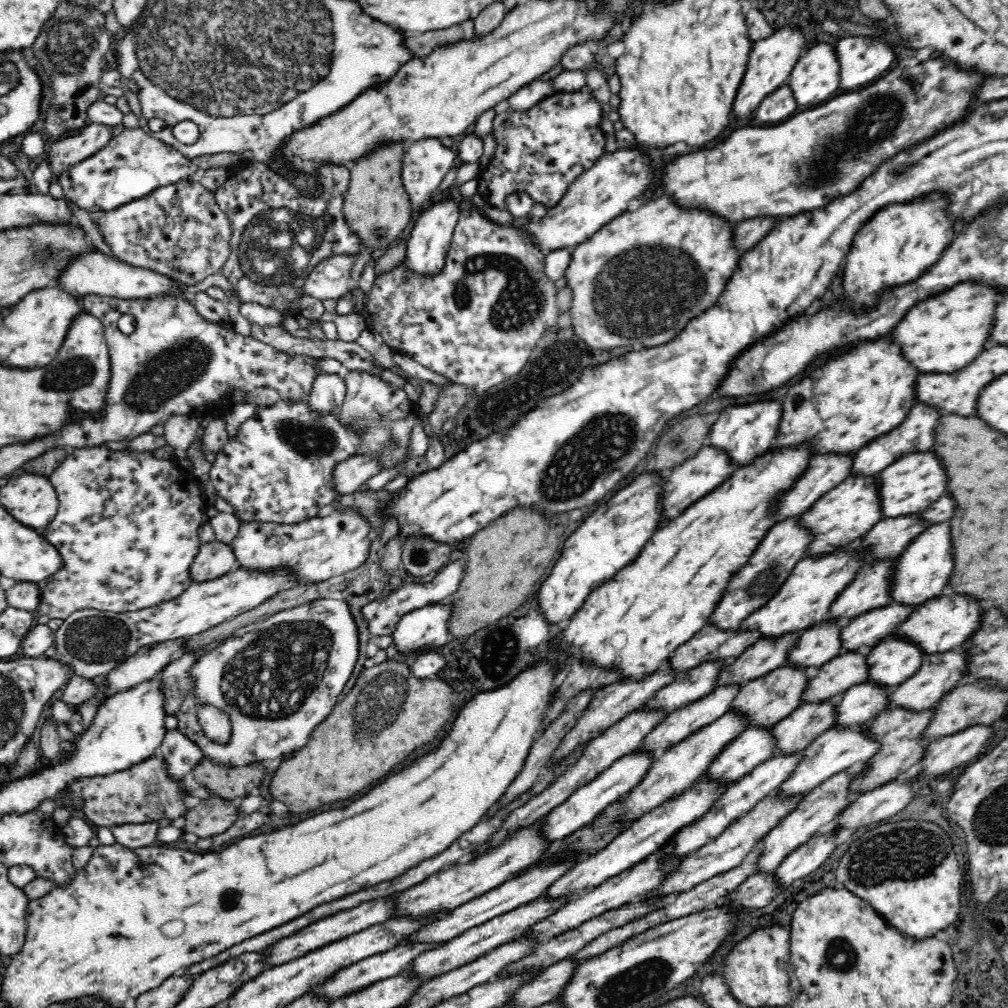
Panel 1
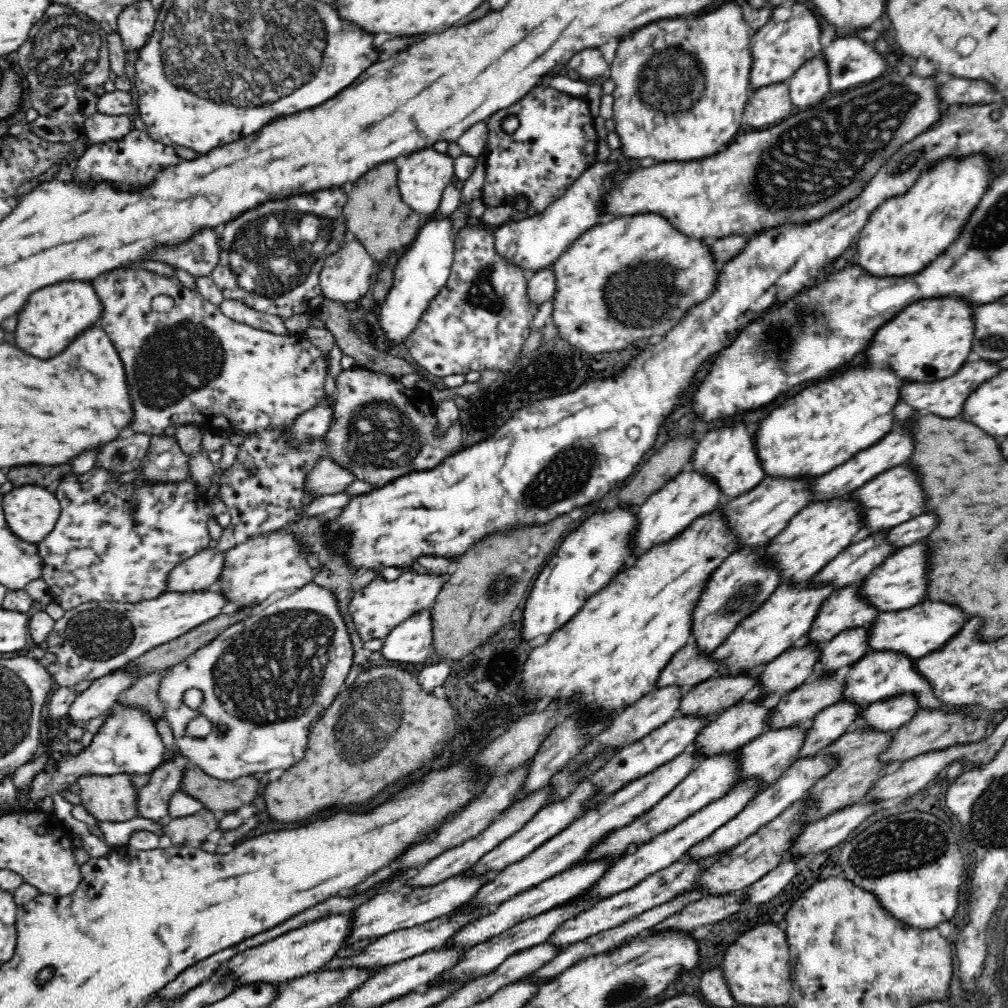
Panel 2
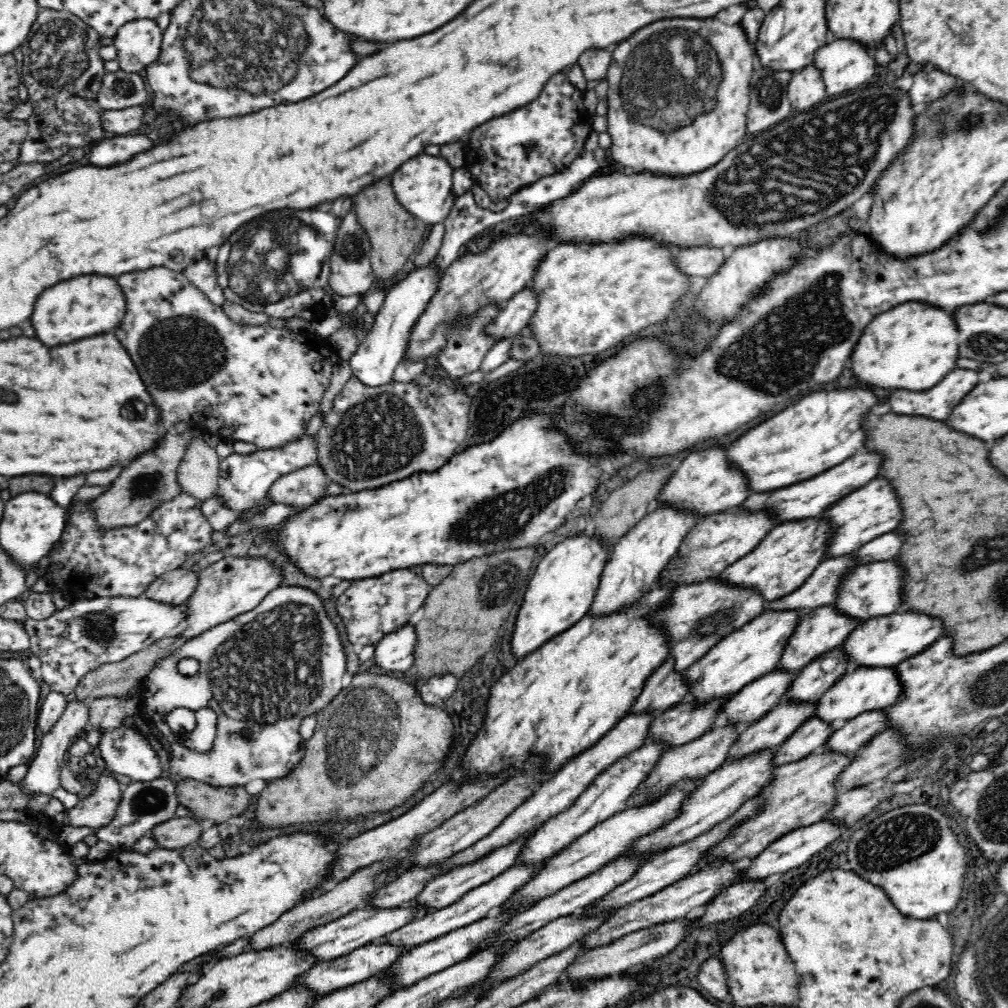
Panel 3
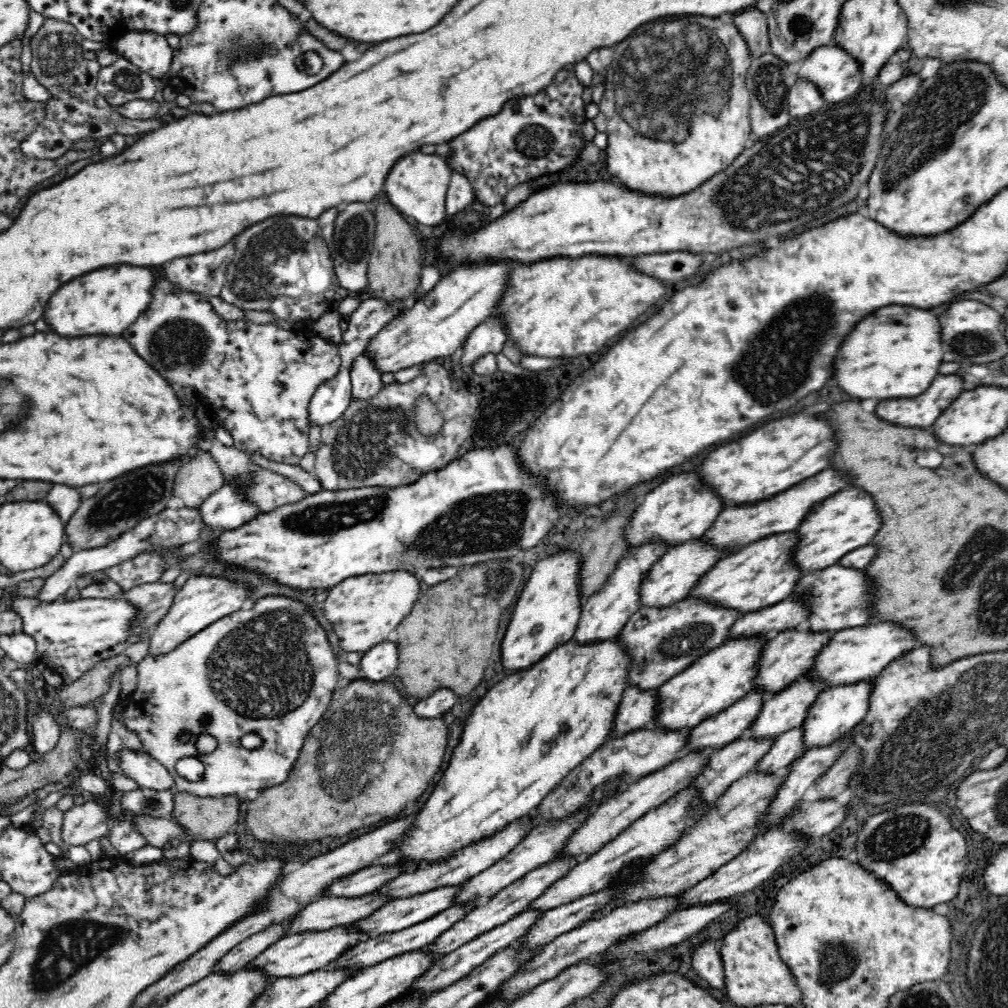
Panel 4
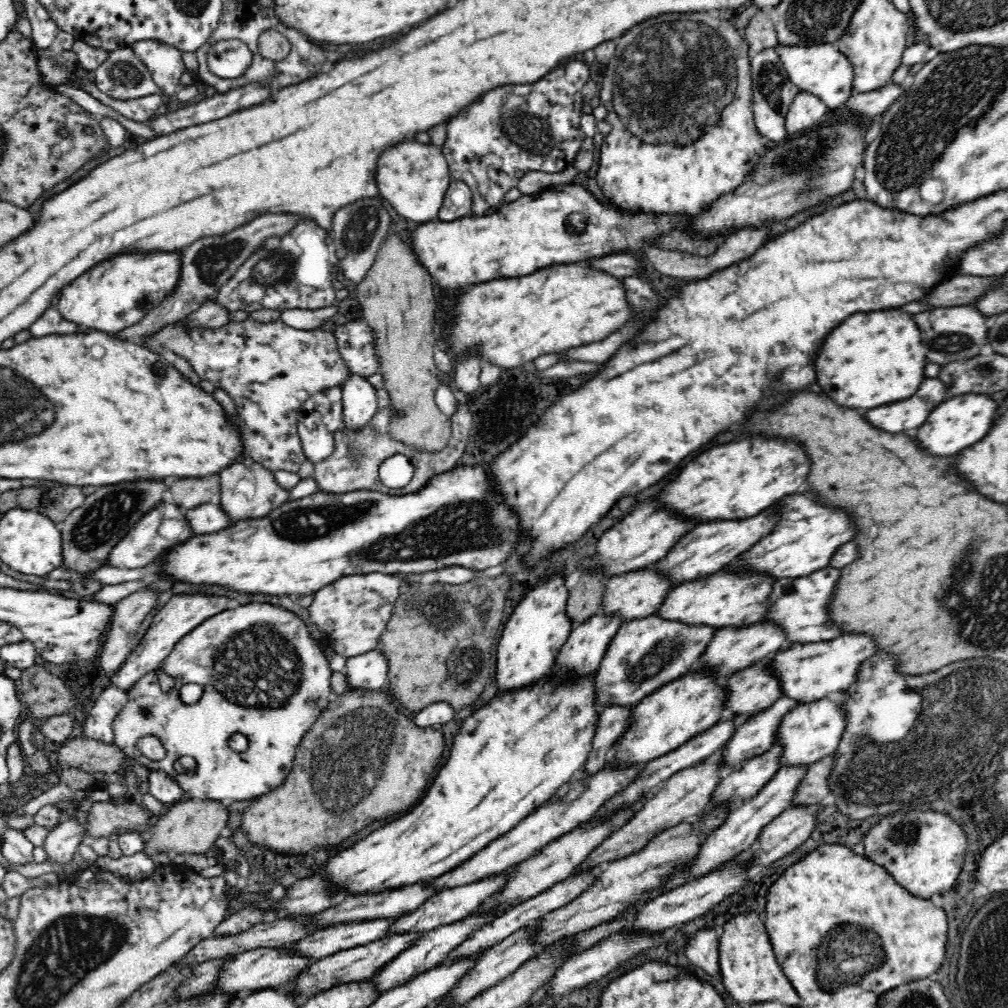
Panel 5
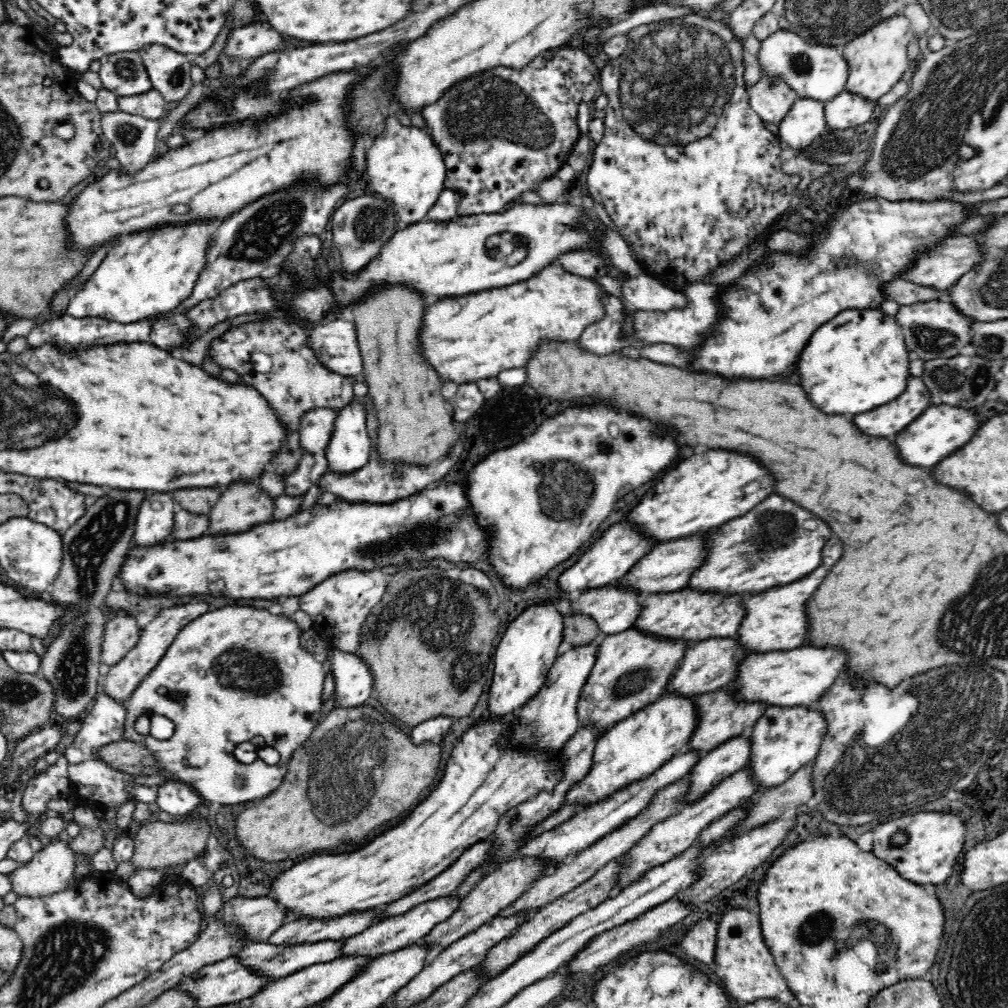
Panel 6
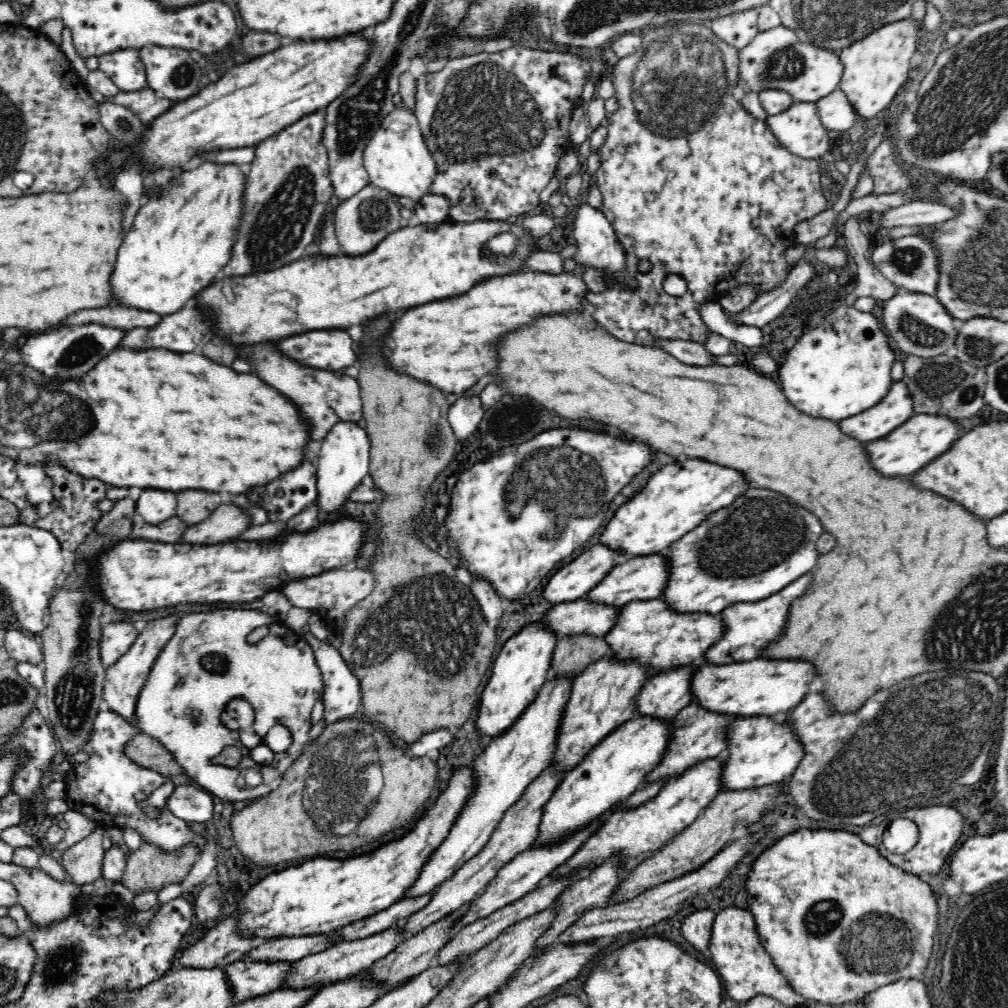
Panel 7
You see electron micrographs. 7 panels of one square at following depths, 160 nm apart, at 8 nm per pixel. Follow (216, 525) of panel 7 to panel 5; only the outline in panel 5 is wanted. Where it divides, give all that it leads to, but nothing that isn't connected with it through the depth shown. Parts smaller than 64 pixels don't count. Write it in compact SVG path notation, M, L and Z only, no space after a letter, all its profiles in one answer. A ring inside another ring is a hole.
M240 456L232 466L220 472L220 487L221 493L216 499L234 523L242 519L262 518L291 501L290 490L278 484L274 471L264 468L248 456Z

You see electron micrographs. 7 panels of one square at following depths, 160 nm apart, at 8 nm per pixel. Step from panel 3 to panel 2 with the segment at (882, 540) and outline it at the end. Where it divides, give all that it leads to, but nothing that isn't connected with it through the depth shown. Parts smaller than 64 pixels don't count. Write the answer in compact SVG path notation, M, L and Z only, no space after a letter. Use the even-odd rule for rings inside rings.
M928 512L928 514L916 516L912 520L900 524L900 526L892 527L887 537L896 548L908 546L908 544L914 544L920 538L928 536L936 526L938 526L938 518L932 512Z

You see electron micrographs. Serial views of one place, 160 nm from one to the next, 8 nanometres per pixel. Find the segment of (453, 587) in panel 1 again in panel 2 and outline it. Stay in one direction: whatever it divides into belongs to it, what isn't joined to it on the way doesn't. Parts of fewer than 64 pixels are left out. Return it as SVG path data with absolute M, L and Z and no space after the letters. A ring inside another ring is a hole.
M414 570L402 573L393 582L388 582L381 576L372 580L351 596L349 611L358 634L364 641L372 638L385 639L395 626L410 618L410 615L430 609L447 580L448 574L419 574Z

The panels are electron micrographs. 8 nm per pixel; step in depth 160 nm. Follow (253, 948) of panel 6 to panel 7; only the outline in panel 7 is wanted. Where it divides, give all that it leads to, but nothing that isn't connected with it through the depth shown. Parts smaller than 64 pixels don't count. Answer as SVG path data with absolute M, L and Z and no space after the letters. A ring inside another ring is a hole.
M240 958L240 960L233 961L228 964L226 968L226 977L230 981L230 986L235 992L235 1004L248 1000L250 997L262 996L268 994L272 990L284 985L288 972L294 968L298 960L294 963L290 960L281 960L281 962L270 962L270 960L252 960L251 958Z

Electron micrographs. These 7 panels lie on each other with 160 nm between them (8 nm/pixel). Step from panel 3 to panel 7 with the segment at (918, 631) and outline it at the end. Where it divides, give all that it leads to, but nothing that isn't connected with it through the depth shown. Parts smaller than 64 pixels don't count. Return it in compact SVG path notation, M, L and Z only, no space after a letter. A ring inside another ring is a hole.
M756 658L742 664L710 664L702 667L692 677L691 691L694 702L712 712L740 715L742 718L774 716L778 712L788 714L790 708L796 708L804 700L806 690L812 686L812 680L816 678L818 674L814 672L814 666L806 660Z

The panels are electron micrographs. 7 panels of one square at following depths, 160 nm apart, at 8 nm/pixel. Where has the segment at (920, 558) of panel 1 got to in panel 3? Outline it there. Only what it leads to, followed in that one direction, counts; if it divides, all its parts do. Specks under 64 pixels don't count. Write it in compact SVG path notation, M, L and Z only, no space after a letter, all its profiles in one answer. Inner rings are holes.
M892 560L866 563L853 570L839 586L835 606L843 614L865 621L876 616L894 614L902 606L902 588L904 588L904 572Z

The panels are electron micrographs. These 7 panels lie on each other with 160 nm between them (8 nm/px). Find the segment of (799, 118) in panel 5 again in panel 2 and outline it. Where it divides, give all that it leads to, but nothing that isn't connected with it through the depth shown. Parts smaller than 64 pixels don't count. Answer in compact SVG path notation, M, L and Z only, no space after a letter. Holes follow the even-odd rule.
M823 55L806 60L786 84L793 105L812 106L822 102L830 94L830 74Z

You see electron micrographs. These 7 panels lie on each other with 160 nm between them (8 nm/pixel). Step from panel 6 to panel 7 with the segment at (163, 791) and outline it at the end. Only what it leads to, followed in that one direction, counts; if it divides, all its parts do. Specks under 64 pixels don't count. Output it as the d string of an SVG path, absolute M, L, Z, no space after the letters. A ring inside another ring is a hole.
M176 785L165 803L166 808L186 822L207 824L212 818L212 795L195 785Z

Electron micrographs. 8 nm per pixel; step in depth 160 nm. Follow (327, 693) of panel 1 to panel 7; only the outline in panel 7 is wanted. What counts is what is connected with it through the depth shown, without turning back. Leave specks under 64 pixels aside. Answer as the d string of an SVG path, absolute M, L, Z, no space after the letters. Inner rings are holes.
M214 610L210 614L188 616L188 622L182 620L178 638L174 634L174 638L166 643L151 668L146 684L142 686L142 690L138 694L136 710L134 710L135 731L160 740L166 750L178 761L178 765L182 767L182 773L188 775L195 786L202 788L212 796L218 796L224 801L234 800L234 802L266 796L272 790L270 784L274 784L274 780L278 776L284 776L286 768L300 756L303 748L310 741L308 733L313 725L310 720L312 707L321 698L324 688L323 676L317 665L313 648L298 632L286 624L276 624L268 614L264 614L260 610ZM196 626L200 628L196 632L196 636L186 638L188 634L194 634L190 630L194 630ZM258 626L268 626L272 632L258 644L248 644L246 636ZM178 638L182 638L182 640L178 640ZM238 696L244 696L252 707L252 711L254 711L252 728L258 735L264 737L266 732L276 724L282 724L290 729L293 738L292 744L286 752L275 754L269 766L256 764L250 757L250 751L244 749L238 737L240 730L226 728L220 718L220 714L224 712L224 706ZM226 746L236 746L242 750L240 762L236 767L218 766L212 762ZM248 768L258 772L262 777L262 782L252 788L246 784L239 788L236 782L242 778Z

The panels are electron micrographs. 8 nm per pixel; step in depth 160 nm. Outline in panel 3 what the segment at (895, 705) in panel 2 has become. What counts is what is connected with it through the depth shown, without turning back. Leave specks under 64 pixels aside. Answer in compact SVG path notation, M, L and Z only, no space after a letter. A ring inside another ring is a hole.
M884 709L864 712L856 716L856 718L852 718L836 726L836 730L830 735L825 748L829 750L839 750L839 752L854 752L858 750L858 748L863 748L867 742L872 740L874 735L888 728L888 724L889 718L887 718Z

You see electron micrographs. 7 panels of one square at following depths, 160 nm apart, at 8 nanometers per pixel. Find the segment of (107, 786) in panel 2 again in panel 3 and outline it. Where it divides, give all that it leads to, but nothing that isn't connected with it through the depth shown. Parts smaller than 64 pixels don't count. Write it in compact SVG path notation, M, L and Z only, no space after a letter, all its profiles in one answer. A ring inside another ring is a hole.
M109 774L102 775L88 796L80 796L77 805L67 812L67 824L72 826L92 826L102 828L115 817L118 805L121 801L122 789L118 780Z

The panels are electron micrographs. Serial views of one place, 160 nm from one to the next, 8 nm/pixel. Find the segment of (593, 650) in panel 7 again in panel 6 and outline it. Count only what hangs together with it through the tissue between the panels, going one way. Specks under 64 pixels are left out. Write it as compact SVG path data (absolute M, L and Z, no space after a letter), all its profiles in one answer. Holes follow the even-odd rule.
M570 601L570 609L568 613L564 614L564 647L566 646L582 646L582 644L588 644L592 640L602 641L605 634L600 630L598 623L589 615L582 614L581 612L573 612L571 608L572 602Z

